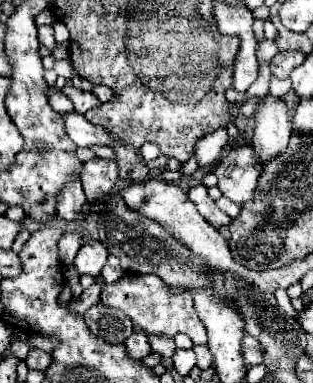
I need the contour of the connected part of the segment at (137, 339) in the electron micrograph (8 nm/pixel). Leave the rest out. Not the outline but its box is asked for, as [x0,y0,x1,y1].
[126,333,150,361]

